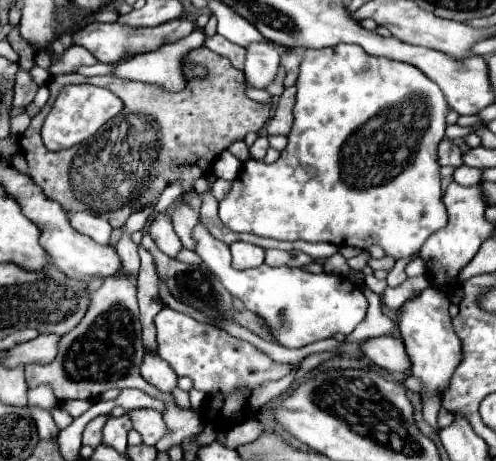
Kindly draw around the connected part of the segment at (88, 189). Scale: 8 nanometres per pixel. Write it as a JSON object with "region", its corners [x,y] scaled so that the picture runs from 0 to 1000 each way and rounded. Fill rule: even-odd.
{"region":[[[399,102],[375,119],[387,137],[411,137],[419,145],[419,163],[403,176],[375,180],[375,193],[363,202],[331,202],[319,184],[298,180],[274,180],[274,176],[246,176],[238,167],[206,163],[206,167],[165,167],[165,163],[113,163],[97,176],[101,189],[101,215],[85,232],[85,241],[65,254],[60,275],[40,297],[40,323],[48,328],[48,341],[56,349],[56,380],[65,393],[85,406],[85,414],[113,432],[133,458],[177,458],[185,466],[210,471],[226,492],[246,492],[266,458],[282,458],[282,449],[298,449],[298,440],[315,445],[331,406],[343,397],[363,393],[371,419],[391,410],[391,397],[399,384],[411,384],[423,371],[427,349],[460,323],[472,306],[488,306],[500,289],[520,289],[540,254],[544,236],[532,236],[524,223],[496,210],[496,184],[492,184],[492,158],[472,150],[468,137],[456,124],[440,115],[427,115],[419,102]],[[145,180],[177,180],[177,184],[202,184],[218,189],[246,219],[250,241],[242,241],[238,258],[222,258],[185,302],[169,306],[165,315],[149,315],[129,328],[97,328],[81,302],[85,267],[105,236],[117,197],[125,197],[133,184]]]}

